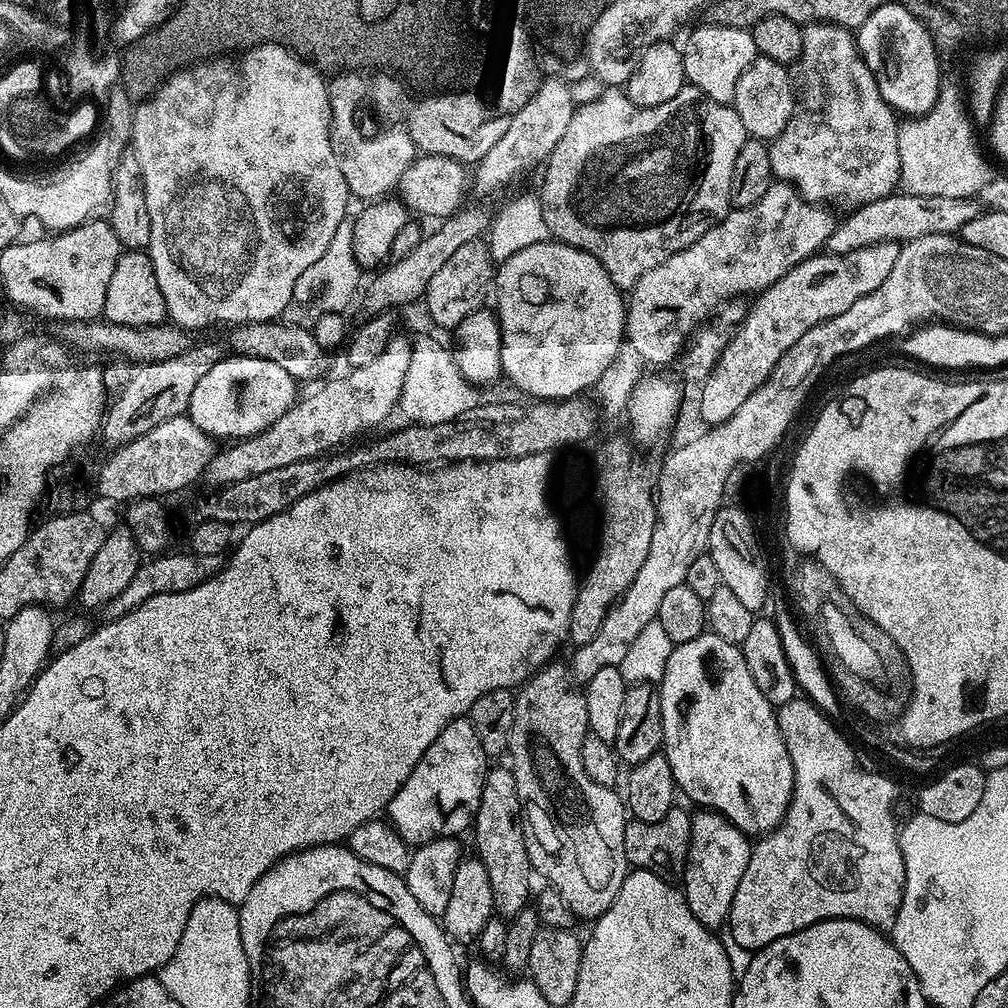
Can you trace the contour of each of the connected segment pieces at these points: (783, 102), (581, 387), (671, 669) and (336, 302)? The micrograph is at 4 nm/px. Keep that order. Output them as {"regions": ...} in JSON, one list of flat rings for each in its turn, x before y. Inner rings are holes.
{"regions":[[[757,55,756,60,746,66,742,78,738,78,731,105,738,118,742,118,742,126,751,139,771,142,782,134,782,130,786,130,796,110,797,99,798,92,789,69,770,58]],[[549,238,538,242,534,246,526,246,526,250,518,250,518,254,506,258,495,273,494,284,494,300,496,296,494,311,500,320,502,366,504,367,503,375,506,380,508,376,509,382,514,387,521,388,528,395,525,397,535,398,536,400,570,400,587,393,584,392,587,388,588,391,595,389,596,383,602,378,602,374,606,374,606,366,610,366,610,362,614,362,614,354,618,354,620,345,625,343,626,340,624,331,626,296,622,289,614,286,610,274,606,274,606,270,602,266,602,262,598,262,598,258,594,258,594,254,590,254,586,250,578,250,569,244,561,244,555,238]],[[705,630,698,638,675,645,658,691,664,731,662,751,670,762,677,789,700,804,696,806,701,809,726,817,749,838,759,838,776,829,783,822,792,797,793,767,790,754,786,754,786,742,782,742,778,730,776,708,766,702,762,690,755,685,739,644,726,642,726,638]],[[345,218,338,224,326,253,309,267,295,283,283,320,287,324,311,328,322,316,343,313,356,294,362,270,353,256,353,221]]]}

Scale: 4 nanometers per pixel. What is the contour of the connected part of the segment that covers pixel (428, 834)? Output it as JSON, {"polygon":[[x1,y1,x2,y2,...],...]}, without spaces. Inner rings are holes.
{"polygon":[[467,718,450,722,450,726,434,738,430,750,422,754,418,766,414,766,410,778,402,782,398,794,394,794,386,809,387,819,409,846,459,837,459,832,473,827,482,798,485,771,486,757,478,734,474,734,474,726]]}

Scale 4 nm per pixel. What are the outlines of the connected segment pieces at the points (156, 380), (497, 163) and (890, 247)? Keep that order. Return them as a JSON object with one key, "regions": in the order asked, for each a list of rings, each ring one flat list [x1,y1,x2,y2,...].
{"regions":[[[193,343,182,354,174,358,166,358,162,362,141,364,135,370,128,385,120,394,120,398,107,409,102,421,103,435,108,435,115,442,127,442,142,438,154,426,162,426,175,416,187,413,190,394,194,394,194,386,208,373,218,361,223,360,226,352,216,344]],[[545,79,540,85,540,91,529,100,529,104,511,113,512,121,506,128,506,134,502,134,490,154,486,154,486,158,475,165,477,194,488,196,491,192,500,192,519,176,526,175,531,168,539,169,547,161,554,146,562,142,562,134,566,134,570,126,573,111,571,90,560,80]],[[887,240,881,244,867,244,853,252,817,254,791,268,782,278,778,278,778,282,759,293,753,299,756,301,747,309,744,322,732,336,732,341,720,351,714,370,699,385,700,416,705,420,705,425,713,426,726,422,742,406,742,402,746,402,746,398,750,398,750,394,758,390,758,386,767,382,774,366,778,366,786,350,790,350,790,346,794,346,794,342,798,342,798,338,802,338,806,330,843,314,845,310,850,310,850,306,854,306,854,302,858,302,858,298,866,298,866,294,878,290,878,286,882,286,882,282,886,282,890,275,900,250,899,243]]]}

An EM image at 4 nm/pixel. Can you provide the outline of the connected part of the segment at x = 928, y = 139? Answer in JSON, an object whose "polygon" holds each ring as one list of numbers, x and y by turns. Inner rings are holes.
{"polygon":[[950,13,946,16,936,16,936,20,932,20,932,28,928,32,936,32,936,39,940,40,940,49,936,52,940,56,940,67,943,69,940,73,940,93,936,95,936,101,934,106,923,116,913,116,911,118,905,119,903,123,900,124,900,129,898,130,898,158,900,159,900,182,899,187,903,189,905,193,909,196,929,196,930,198,966,198,967,200,979,197,982,186,986,186,986,182,990,182,994,175,994,169,988,165,988,160,986,157,980,153,980,148,976,145,976,132,977,129,974,127,972,117,969,115,969,107,966,103,965,97,962,95,962,85,965,83,966,76,962,71,960,73,960,51,964,48,964,32,966,33,966,28,961,21,957,20,955,16,948,20,951,16]]}

